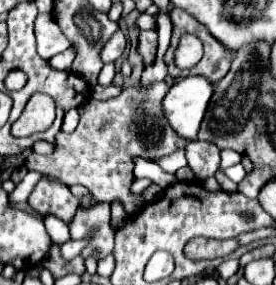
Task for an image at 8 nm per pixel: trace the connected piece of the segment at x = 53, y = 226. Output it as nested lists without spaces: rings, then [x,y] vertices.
[[[45,217],[45,227],[47,227],[47,233],[55,245],[63,245],[71,239],[69,227],[63,221],[59,221],[57,217]]]

